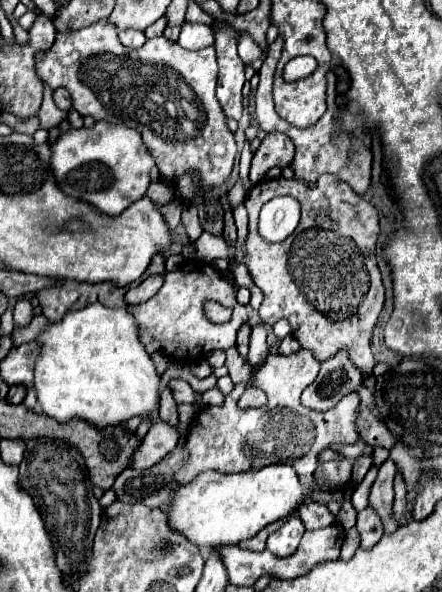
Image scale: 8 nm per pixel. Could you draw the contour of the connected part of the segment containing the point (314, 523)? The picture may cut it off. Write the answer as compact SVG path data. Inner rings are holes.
M309 501L309 511L307 509L301 511L301 519L303 519L305 529L321 529L321 527L335 523L335 515L327 509L327 505L313 503L313 501ZM305 519L309 519L309 521L305 521Z

